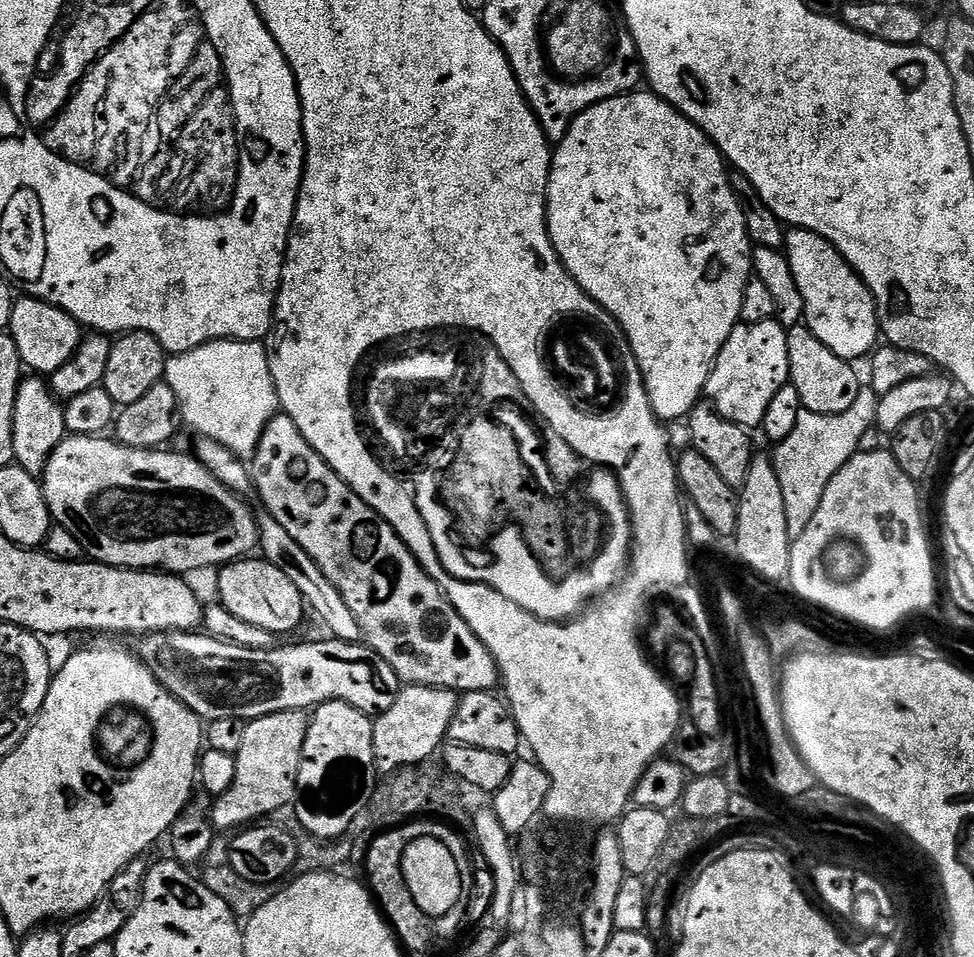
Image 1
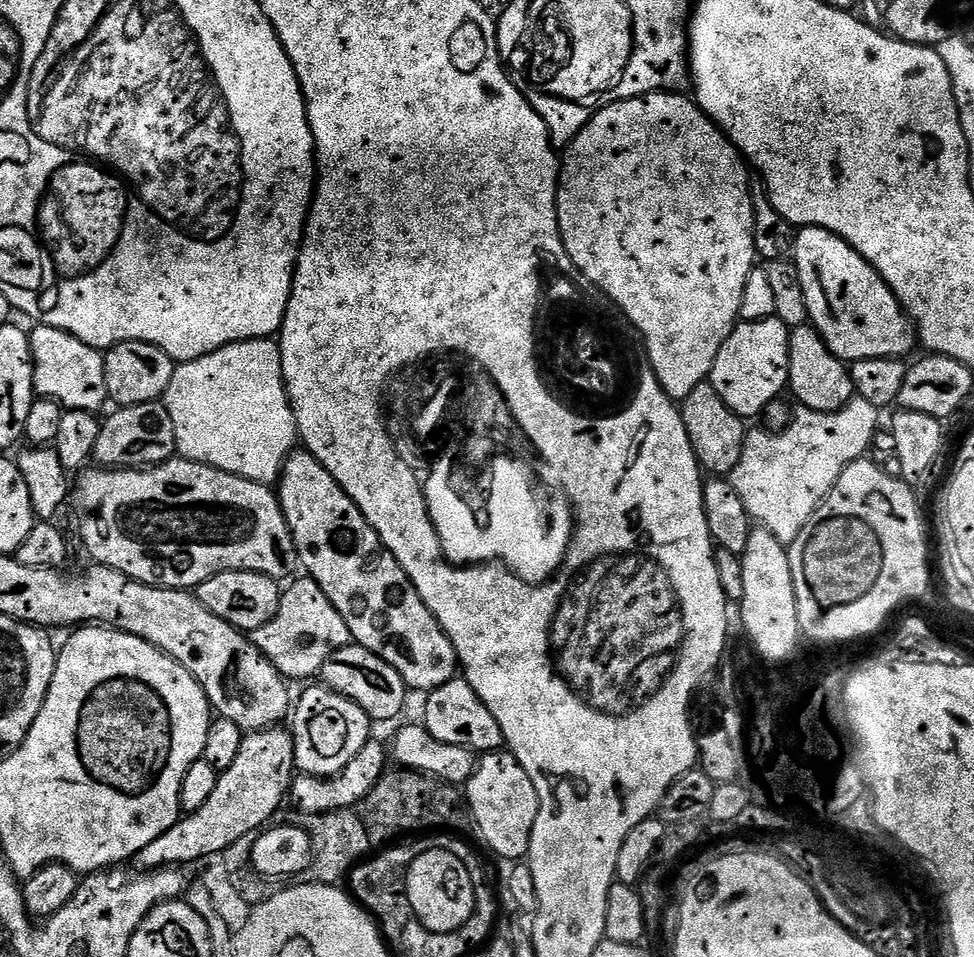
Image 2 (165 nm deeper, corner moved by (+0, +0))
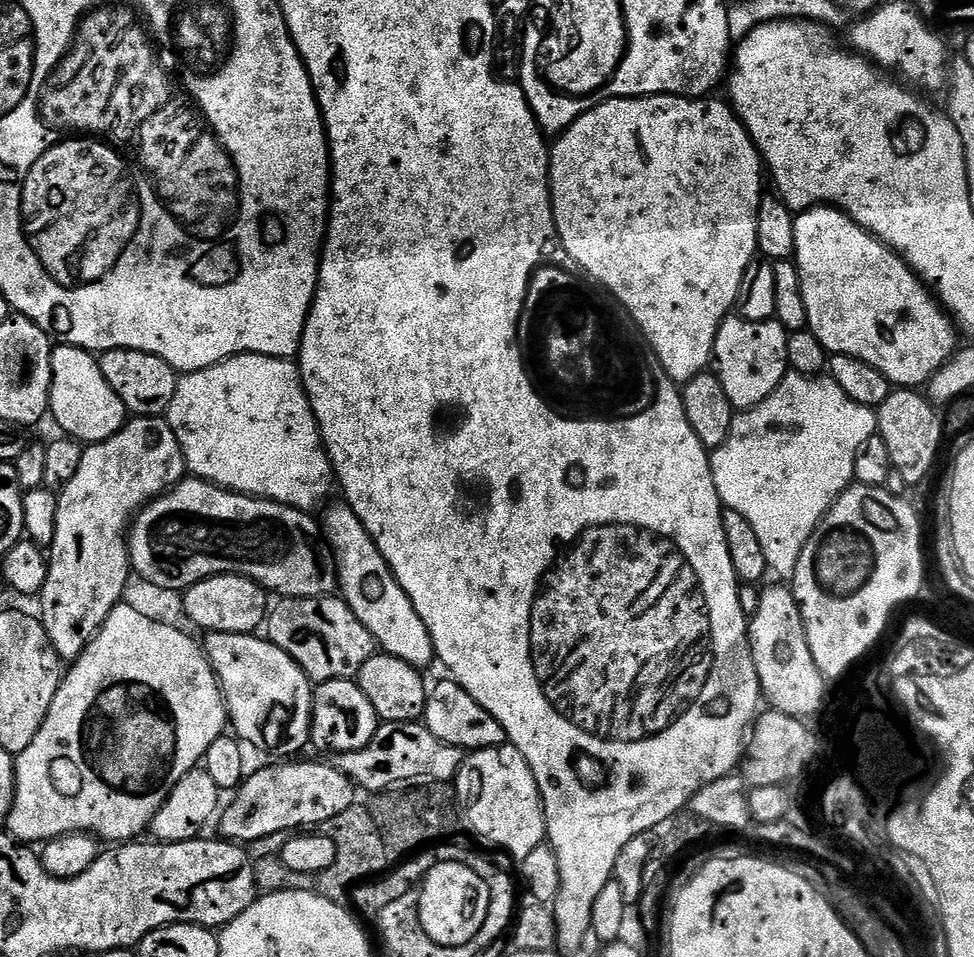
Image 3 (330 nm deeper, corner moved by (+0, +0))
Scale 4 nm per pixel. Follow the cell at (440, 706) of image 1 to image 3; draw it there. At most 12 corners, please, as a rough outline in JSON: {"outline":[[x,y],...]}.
{"outline":[[332,762],[260,768],[218,816],[247,846],[316,830],[358,792]]}

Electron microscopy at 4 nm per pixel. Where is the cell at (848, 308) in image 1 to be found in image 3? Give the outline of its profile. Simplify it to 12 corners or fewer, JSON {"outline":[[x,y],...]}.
{"outline":[[846,212],[799,213],[807,331],[913,390],[958,329]]}

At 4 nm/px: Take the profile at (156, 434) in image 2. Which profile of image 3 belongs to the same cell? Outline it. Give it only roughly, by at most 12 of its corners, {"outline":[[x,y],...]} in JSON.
{"outline":[[164,416],[84,448],[38,619],[75,662],[125,599],[128,534],[185,479]]}

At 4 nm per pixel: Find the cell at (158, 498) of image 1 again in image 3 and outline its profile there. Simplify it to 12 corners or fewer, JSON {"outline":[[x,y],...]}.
{"outline":[[185,478],[136,513],[130,568],[177,594],[250,578],[331,596],[309,513]]}

